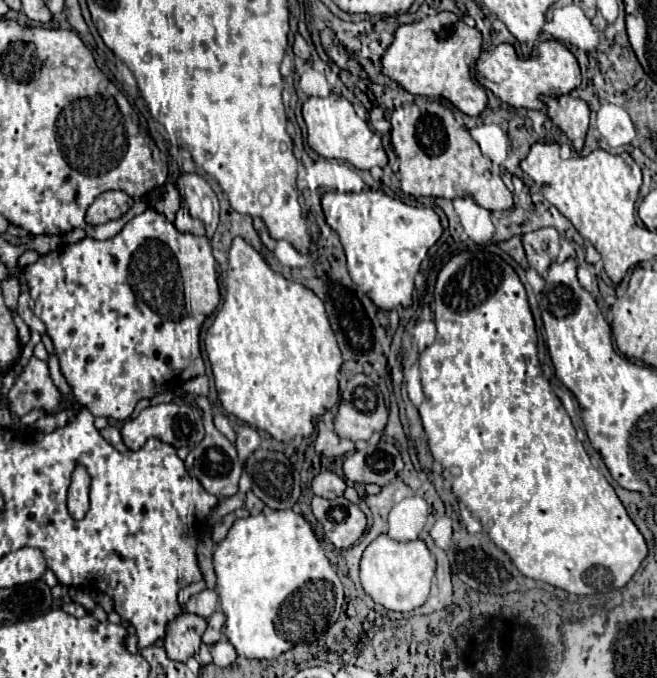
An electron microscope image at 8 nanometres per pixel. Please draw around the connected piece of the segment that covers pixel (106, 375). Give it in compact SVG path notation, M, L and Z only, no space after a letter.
M146 208L142 214L134 216L122 228L122 232L118 232L114 238L94 240L94 238L86 236L84 240L80 240L76 244L62 244L54 252L40 256L34 264L24 266L22 274L28 282L30 296L36 302L36 314L46 324L48 334L56 346L56 354L60 358L62 372L74 388L74 398L84 408L88 408L94 416L128 420L138 400L152 398L166 390L176 390L186 380L204 374L204 360L200 354L200 326L206 320L206 316L210 316L216 310L216 306L220 302L220 292L218 292L218 282L216 282L216 260L212 256L210 240L206 236L192 236L190 232L180 232L170 220L164 220L164 216L160 216L160 212L152 212L152 208Z

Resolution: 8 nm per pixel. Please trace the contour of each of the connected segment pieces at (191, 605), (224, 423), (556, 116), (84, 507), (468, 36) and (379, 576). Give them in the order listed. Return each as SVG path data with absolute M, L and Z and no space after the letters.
M202 590L200 594L192 596L186 604L186 610L190 614L196 614L196 616L202 616L202 618L208 618L218 606L218 594L214 590Z
M214 414L214 426L216 426L230 442L236 440L236 432L234 432L234 428L232 428L228 416L224 416L224 414Z
M570 94L566 96L542 96L544 104L548 106L548 116L552 122L570 138L572 146L576 152L582 150L586 132L588 132L588 122L590 122L590 108L584 100L574 98Z
M80 464L72 472L72 484L68 488L68 510L72 518L82 520L84 514L88 512L88 492L90 492L90 474L88 470Z
M438 12L420 22L402 24L396 30L392 46L382 58L384 74L394 78L412 94L444 98L468 116L478 116L486 108L486 92L472 80L470 68L481 53L482 36L452 12Z
M380 534L374 542L370 542L360 560L360 580L364 592L372 596L376 604L394 612L412 612L420 608L428 598L434 572L436 560L422 540L402 544L386 534Z

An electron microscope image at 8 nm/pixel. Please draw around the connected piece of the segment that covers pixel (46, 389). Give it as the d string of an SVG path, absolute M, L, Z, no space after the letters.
M32 358L24 368L12 390L8 392L8 404L12 416L20 418L32 410L56 414L64 396L50 378L48 362Z

